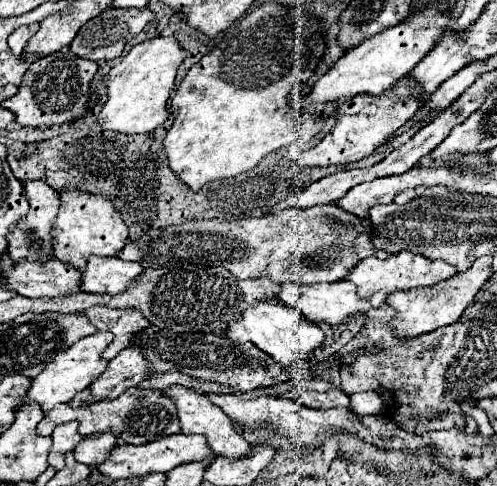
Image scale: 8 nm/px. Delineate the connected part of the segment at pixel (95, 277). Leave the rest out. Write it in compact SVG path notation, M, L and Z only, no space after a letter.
M91 256L87 266L81 270L81 284L83 292L99 292L99 294L117 294L135 280L143 270L139 264L129 264L119 258L99 258Z

